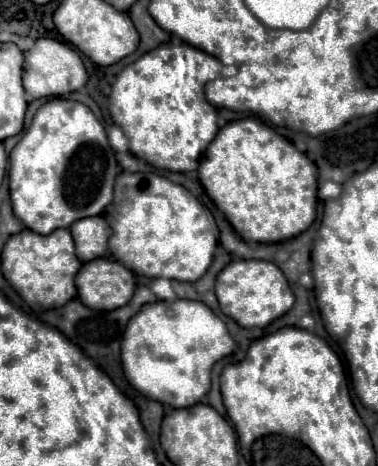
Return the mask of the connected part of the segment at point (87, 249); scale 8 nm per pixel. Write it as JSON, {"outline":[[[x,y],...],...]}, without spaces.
{"outline":[[[92,216],[86,220],[74,222],[70,226],[70,234],[74,238],[78,258],[82,262],[96,260],[98,256],[104,256],[108,250],[110,226],[102,216]]]}

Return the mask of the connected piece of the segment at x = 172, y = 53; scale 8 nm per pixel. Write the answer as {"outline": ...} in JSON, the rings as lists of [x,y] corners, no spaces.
{"outline":[[[162,44],[126,66],[110,92],[110,116],[126,134],[130,152],[154,168],[192,172],[218,132],[216,108],[204,98],[206,82],[222,70],[218,60],[190,44]]]}

